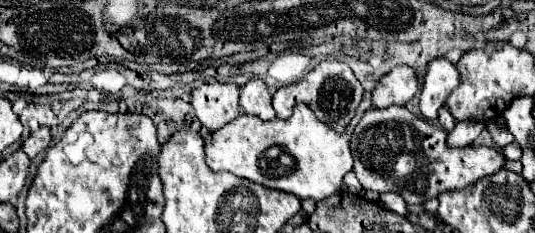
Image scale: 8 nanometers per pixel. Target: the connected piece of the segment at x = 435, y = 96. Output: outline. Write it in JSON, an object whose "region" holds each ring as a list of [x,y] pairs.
{"region":[[[439,57],[429,63],[427,75],[423,79],[423,89],[421,89],[421,103],[419,109],[425,119],[433,121],[437,119],[439,107],[445,103],[449,93],[457,89],[461,83],[461,73],[455,63]]]}

